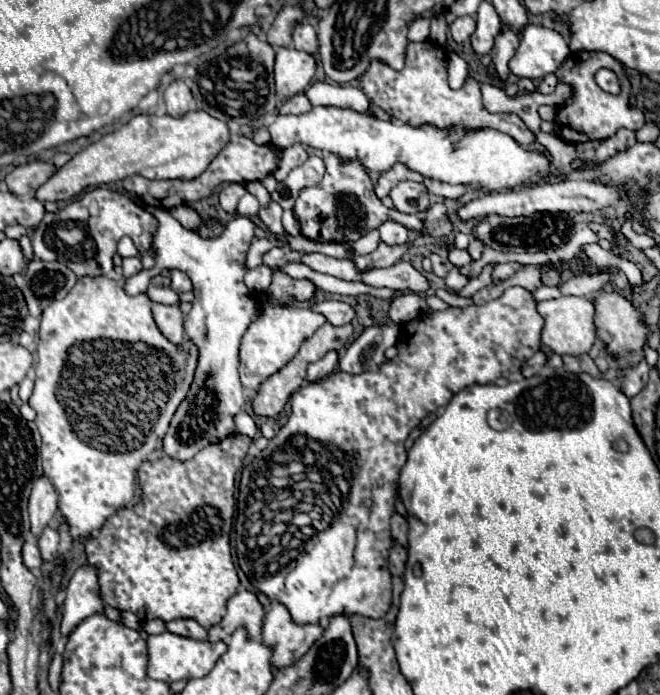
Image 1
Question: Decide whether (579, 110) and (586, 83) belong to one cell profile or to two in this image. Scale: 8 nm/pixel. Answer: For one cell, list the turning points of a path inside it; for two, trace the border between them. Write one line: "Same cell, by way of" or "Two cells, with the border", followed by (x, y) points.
Same cell, by way of (577, 110), (584, 93)

